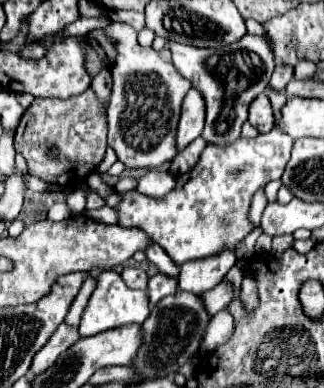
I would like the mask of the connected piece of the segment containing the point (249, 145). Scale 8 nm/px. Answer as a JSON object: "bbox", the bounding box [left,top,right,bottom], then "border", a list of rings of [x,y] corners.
{"bbox":[114,127,294,265],"border":[[[274,127],[270,133],[258,135],[256,139],[240,137],[238,141],[228,145],[226,149],[208,145],[202,151],[198,163],[190,171],[176,177],[176,189],[166,193],[166,197],[146,197],[144,193],[138,193],[138,189],[118,193],[120,203],[114,207],[116,213],[118,213],[118,225],[122,225],[122,227],[142,227],[144,231],[148,231],[148,235],[178,265],[182,265],[184,261],[190,261],[190,259],[216,255],[226,247],[234,249],[236,243],[242,241],[254,229],[254,225],[248,221],[248,207],[250,207],[252,195],[258,189],[262,189],[266,183],[282,177],[282,171],[284,171],[284,167],[290,159],[292,143],[294,141],[286,133],[282,133]]]}

